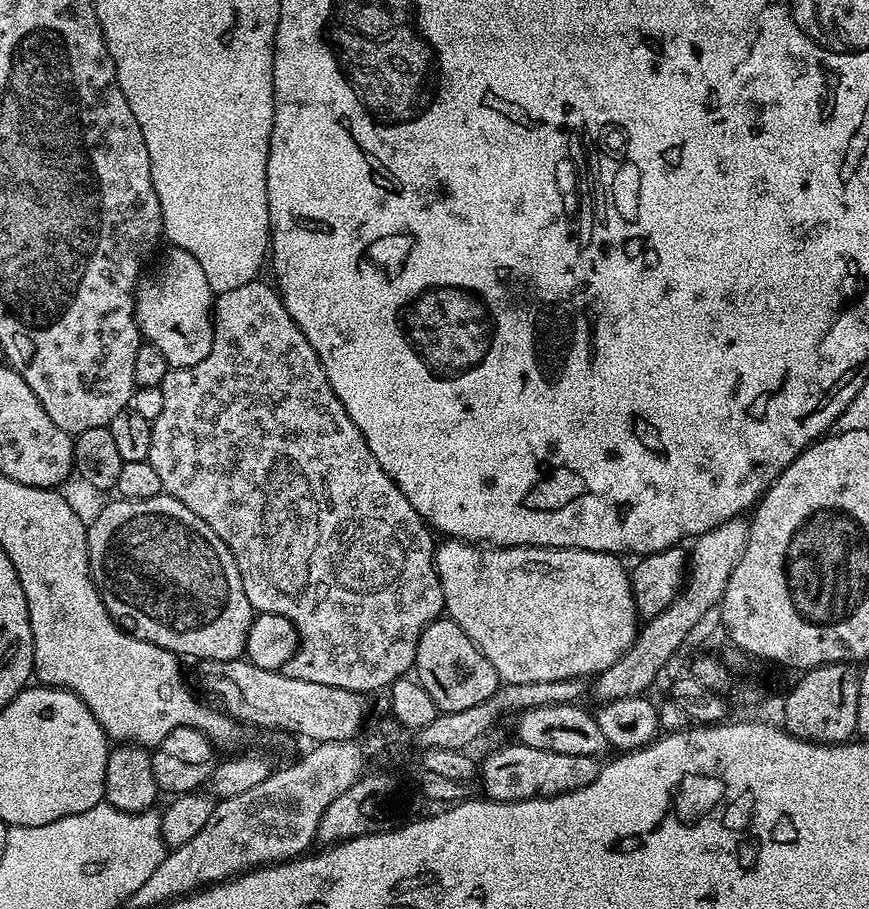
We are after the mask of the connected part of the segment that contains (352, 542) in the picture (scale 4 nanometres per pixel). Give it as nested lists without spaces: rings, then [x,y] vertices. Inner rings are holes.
[[[257,278],[246,282],[246,286],[237,286],[234,290],[226,290],[219,293],[215,297],[214,311],[212,313],[212,345],[210,346],[210,354],[206,354],[206,358],[202,358],[202,362],[198,362],[198,366],[169,370],[166,378],[160,383],[158,389],[159,395],[161,394],[160,413],[157,414],[156,420],[154,416],[151,421],[152,433],[150,434],[150,450],[148,451],[147,462],[150,466],[154,466],[155,473],[158,474],[158,478],[162,481],[162,486],[164,487],[163,495],[172,496],[178,502],[182,502],[182,506],[186,506],[194,514],[198,514],[198,518],[202,518],[202,522],[206,522],[206,526],[210,526],[210,530],[214,530],[214,534],[218,534],[218,538],[222,538],[226,542],[226,546],[234,558],[235,565],[238,566],[240,571],[242,590],[246,590],[246,598],[252,603],[253,609],[257,613],[273,612],[280,617],[286,617],[295,626],[298,647],[292,656],[292,660],[286,662],[286,666],[282,670],[284,676],[286,678],[302,678],[302,682],[322,682],[322,686],[338,686],[342,690],[350,690],[351,692],[373,694],[372,692],[378,691],[379,688],[387,689],[394,681],[407,677],[413,671],[420,635],[426,630],[428,624],[431,624],[433,620],[444,612],[444,595],[442,594],[440,579],[436,573],[436,562],[434,559],[433,533],[430,531],[429,525],[425,524],[424,519],[418,514],[418,510],[414,510],[414,506],[410,506],[410,498],[406,498],[406,494],[402,494],[402,490],[398,490],[396,483],[386,474],[386,470],[382,470],[382,466],[378,466],[378,458],[374,458],[370,446],[366,446],[366,438],[362,438],[358,426],[354,426],[350,414],[346,414],[346,406],[342,406],[338,394],[334,394],[334,390],[326,378],[326,370],[322,366],[314,346],[310,346],[310,342],[306,342],[306,334],[302,334],[302,330],[292,321],[286,306],[280,301],[279,291],[271,283],[268,283],[269,285],[263,284],[262,281],[263,279]]]

